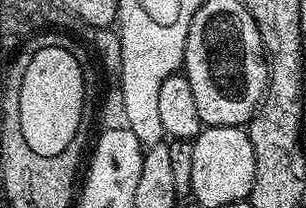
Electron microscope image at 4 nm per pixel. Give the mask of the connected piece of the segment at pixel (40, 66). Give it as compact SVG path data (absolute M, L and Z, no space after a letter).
M45 46L36 54L30 55L28 70L24 70L24 78L20 82L19 118L16 128L23 132L23 137L32 145L32 150L48 152L51 156L60 154L71 142L80 126L82 111L88 103L85 96L85 78L82 73L83 65L60 46Z

